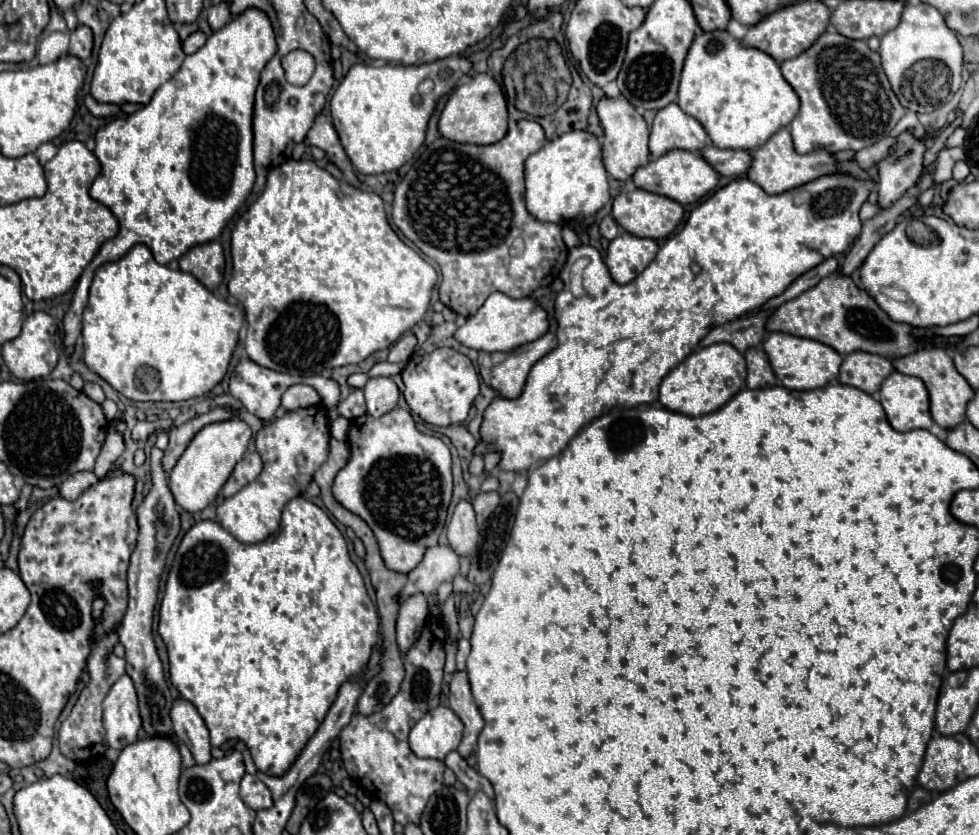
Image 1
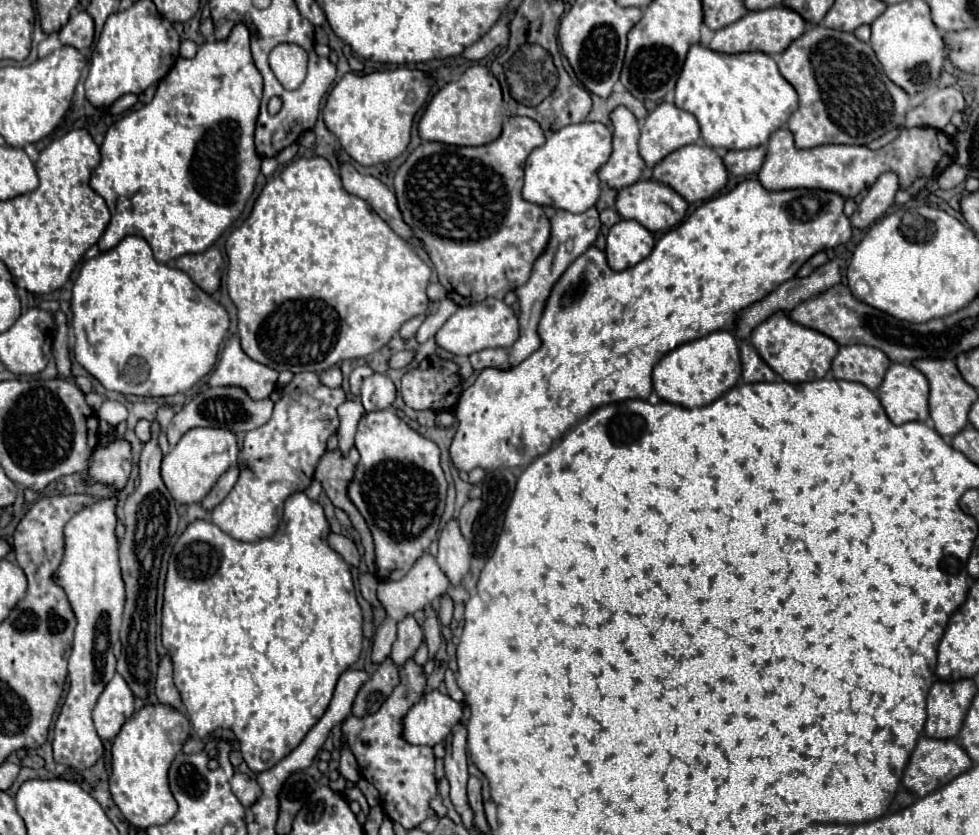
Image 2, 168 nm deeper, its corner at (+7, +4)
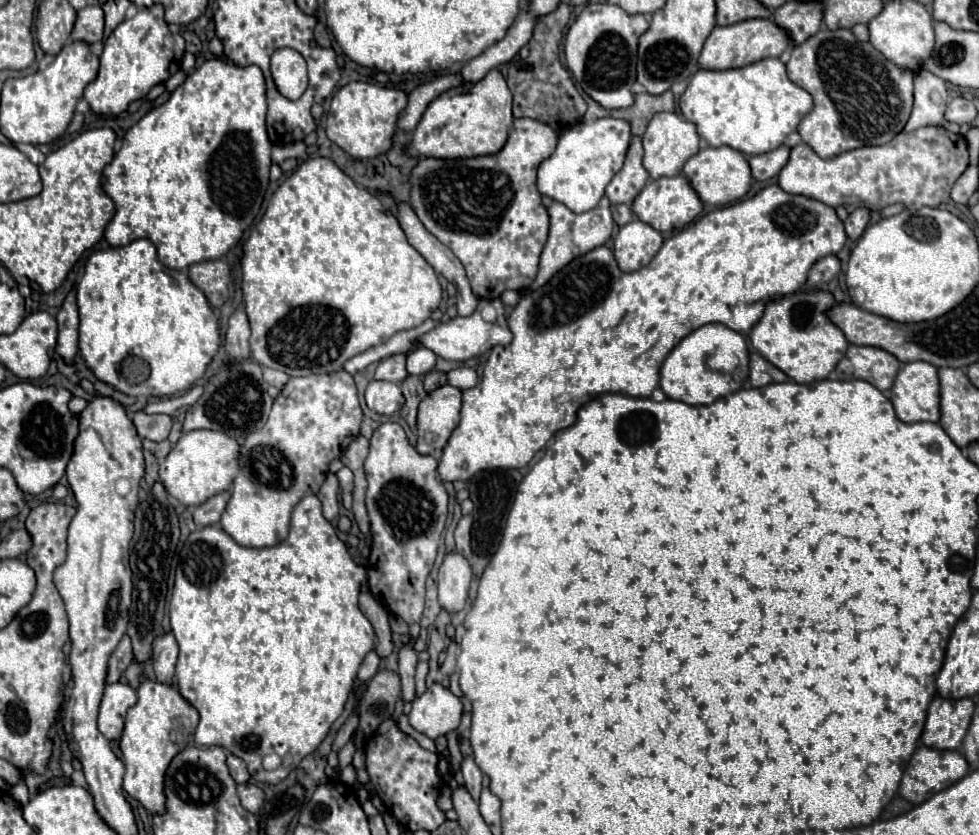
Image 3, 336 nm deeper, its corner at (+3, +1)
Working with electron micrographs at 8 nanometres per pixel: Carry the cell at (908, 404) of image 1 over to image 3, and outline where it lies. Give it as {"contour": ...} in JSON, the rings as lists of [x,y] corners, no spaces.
{"contour":[[[909,362],[899,370],[891,388],[895,414],[903,422],[939,422],[939,376],[929,362]]]}

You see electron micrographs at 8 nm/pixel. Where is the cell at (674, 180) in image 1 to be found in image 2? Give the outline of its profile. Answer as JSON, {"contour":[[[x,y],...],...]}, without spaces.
{"contour":[[[685,145],[673,153],[669,153],[665,159],[661,159],[651,169],[651,179],[659,181],[663,185],[669,185],[673,191],[677,191],[685,201],[705,201],[713,197],[725,183],[727,183],[727,171],[721,161],[721,157],[711,147],[699,147],[699,145]]]}

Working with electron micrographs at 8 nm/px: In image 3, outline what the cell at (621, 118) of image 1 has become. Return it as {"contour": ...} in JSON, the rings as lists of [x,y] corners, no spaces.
{"contour":[[[635,136],[631,140],[621,172],[617,172],[609,182],[609,186],[605,188],[605,196],[613,206],[631,204],[635,196],[643,190],[643,186],[649,182],[649,174],[641,160],[643,160],[643,146],[641,146],[641,138]]]}

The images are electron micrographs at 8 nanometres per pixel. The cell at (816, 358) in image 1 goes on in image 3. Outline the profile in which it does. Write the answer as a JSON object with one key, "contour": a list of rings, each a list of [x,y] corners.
{"contour":[[[823,288],[799,290],[789,296],[769,300],[765,304],[761,320],[753,326],[749,340],[763,358],[781,368],[795,382],[813,384],[825,380],[827,374],[837,366],[841,356],[845,356],[849,346],[843,332],[827,316],[827,310],[833,306],[833,294]]]}

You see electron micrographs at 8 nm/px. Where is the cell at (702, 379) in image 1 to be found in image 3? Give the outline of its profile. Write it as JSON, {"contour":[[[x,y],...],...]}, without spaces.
{"contour":[[[705,324],[685,336],[665,358],[661,366],[661,390],[667,394],[671,400],[679,400],[685,404],[711,404],[731,392],[737,392],[743,386],[745,376],[749,376],[749,352],[747,352],[747,342],[743,334],[723,326],[723,324]]]}

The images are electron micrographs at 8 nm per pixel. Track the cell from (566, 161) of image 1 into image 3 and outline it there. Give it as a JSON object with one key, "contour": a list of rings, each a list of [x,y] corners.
{"contour":[[[607,116],[607,118],[599,118],[595,122],[579,122],[579,124],[575,124],[573,128],[565,130],[559,136],[559,144],[557,144],[555,154],[541,162],[539,172],[537,172],[539,192],[547,194],[549,198],[553,198],[553,200],[557,200],[561,204],[565,204],[573,212],[593,210],[599,204],[599,200],[603,198],[605,186],[621,170],[625,154],[627,154],[627,148],[629,148],[629,142],[631,142],[631,126],[629,126],[627,120]]]}

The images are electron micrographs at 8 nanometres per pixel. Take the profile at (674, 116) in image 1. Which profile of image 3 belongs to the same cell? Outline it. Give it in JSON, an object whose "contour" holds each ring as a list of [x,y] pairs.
{"contour":[[[659,112],[653,116],[653,120],[647,126],[647,132],[643,134],[643,148],[645,148],[645,168],[653,180],[663,176],[677,176],[681,174],[683,164],[699,152],[699,134],[695,126],[687,120],[683,120],[675,112]]]}

